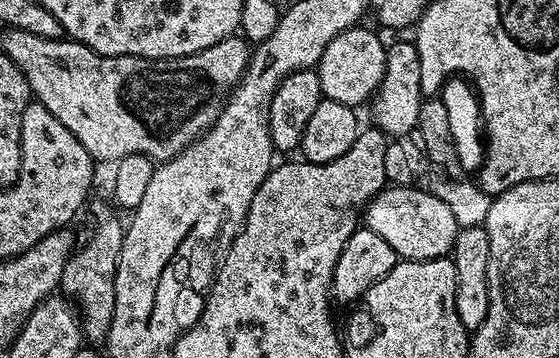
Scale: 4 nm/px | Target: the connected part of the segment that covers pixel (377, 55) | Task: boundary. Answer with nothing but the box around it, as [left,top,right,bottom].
[315,28,388,107]

